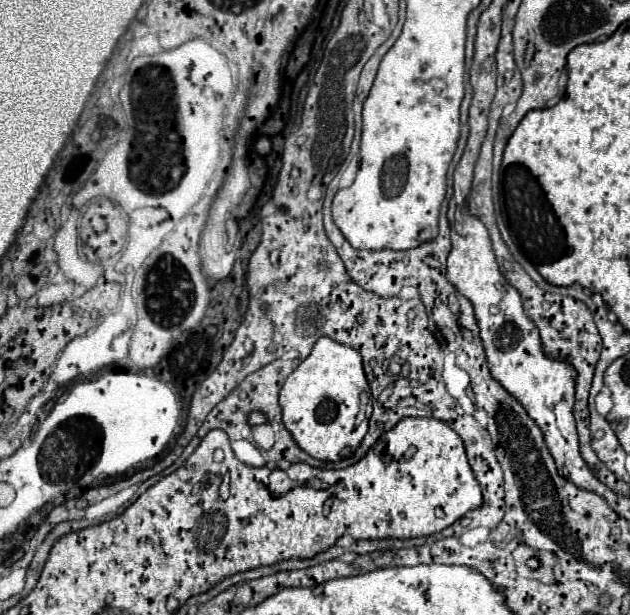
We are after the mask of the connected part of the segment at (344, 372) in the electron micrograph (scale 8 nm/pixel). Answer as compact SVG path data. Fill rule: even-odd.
M319 338L311 354L285 380L279 392L279 404L285 428L311 458L337 462L355 452L369 428L369 420L357 420L357 416L363 406L365 414L371 414L369 382L363 372L361 354L347 344Z

